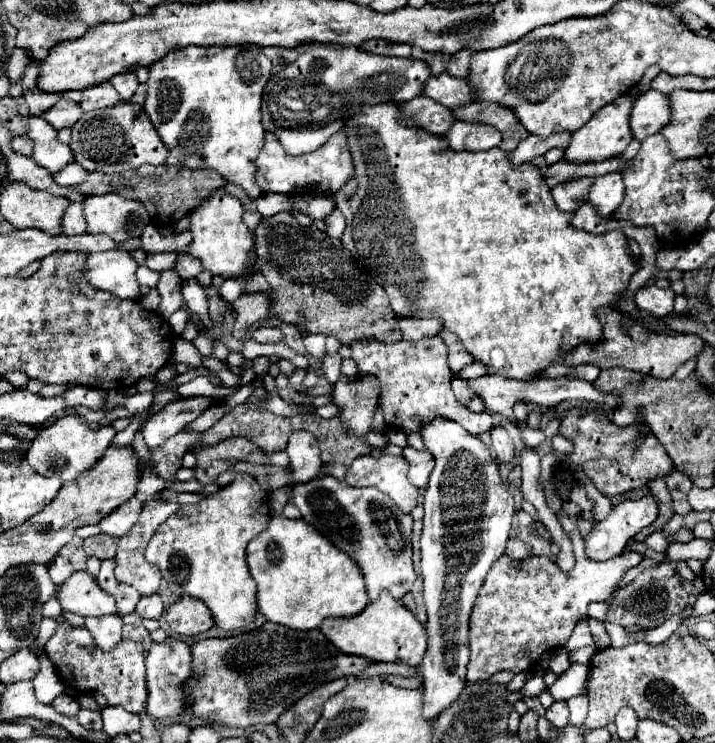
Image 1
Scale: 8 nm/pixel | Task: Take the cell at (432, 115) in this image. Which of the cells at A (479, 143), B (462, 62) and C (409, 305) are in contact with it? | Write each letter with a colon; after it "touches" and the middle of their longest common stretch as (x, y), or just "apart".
A: touches (448, 127)
B: apart
C: touches (415, 125)

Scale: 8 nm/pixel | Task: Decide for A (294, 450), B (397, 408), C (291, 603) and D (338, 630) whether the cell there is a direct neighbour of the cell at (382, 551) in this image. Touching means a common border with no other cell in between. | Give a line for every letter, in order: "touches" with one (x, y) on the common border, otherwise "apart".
A: touches (308, 481)
B: apart
C: touches (341, 551)
D: touches (388, 592)

